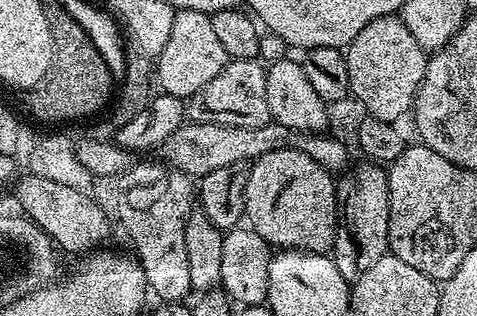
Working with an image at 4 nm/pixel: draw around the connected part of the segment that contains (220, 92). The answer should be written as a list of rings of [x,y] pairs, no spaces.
[[[260,59],[230,60],[193,96],[188,97],[185,114],[190,124],[214,124],[215,126],[263,126],[270,123],[267,110],[266,65]]]

